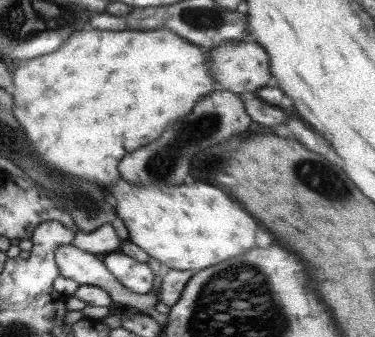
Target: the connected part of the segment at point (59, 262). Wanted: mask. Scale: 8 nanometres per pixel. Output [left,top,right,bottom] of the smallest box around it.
[54,243,158,312]

